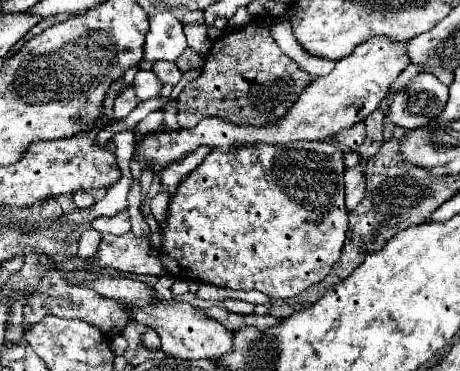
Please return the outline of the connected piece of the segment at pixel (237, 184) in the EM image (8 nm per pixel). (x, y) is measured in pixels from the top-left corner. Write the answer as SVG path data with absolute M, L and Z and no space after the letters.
M302 142L302 144L274 144L274 148L270 148L268 144L254 144L254 148L242 148L242 152L238 152L238 156L226 156L226 152L210 152L208 156L206 156L206 160L194 170L194 172L190 172L190 176L186 178L186 180L182 180L182 188L178 188L178 194L174 194L174 200L170 200L170 204L168 204L168 212L166 212L166 226L164 226L164 230L162 230L162 240L164 240L164 244L162 244L162 252L160 252L160 256L162 256L162 264L164 264L164 268L166 268L166 272L168 274L172 274L174 278L178 278L178 280L196 280L196 282L210 282L210 284L216 284L216 286L226 286L226 288L232 288L232 290L260 290L260 292L264 292L264 294L268 294L270 298L292 298L292 296L296 296L296 294L300 294L302 290L306 290L308 286L312 286L312 284L316 284L316 282L320 282L330 270L332 270L332 266L338 262L338 258L340 258L340 250L342 250L342 246L344 246L344 238L346 238L346 230L348 230L348 216L346 216L346 206L344 206L344 152L336 146L336 144L332 144L332 142Z

